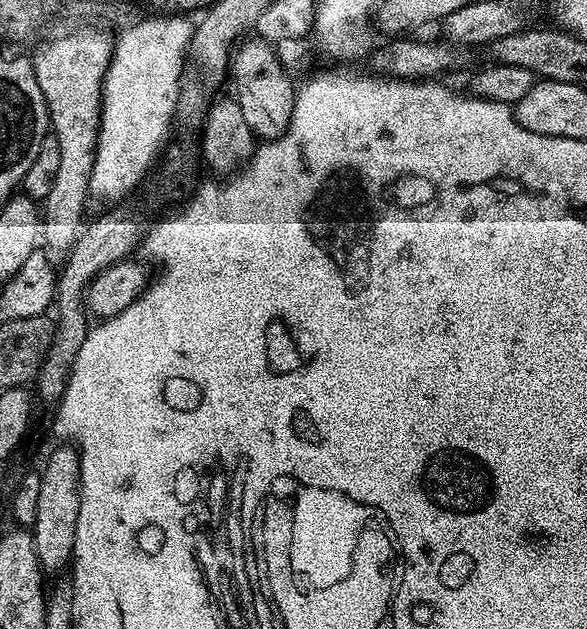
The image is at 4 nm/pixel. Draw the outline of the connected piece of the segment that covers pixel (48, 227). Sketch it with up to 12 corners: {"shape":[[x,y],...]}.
{"shape":[[94,27],[33,56],[61,150],[42,244],[85,228],[113,37]]}

